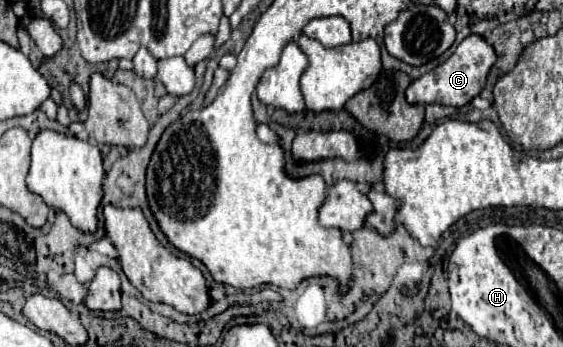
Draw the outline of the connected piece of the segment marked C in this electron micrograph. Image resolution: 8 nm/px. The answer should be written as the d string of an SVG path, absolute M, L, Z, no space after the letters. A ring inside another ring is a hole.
M469 35L457 45L455 53L447 61L443 61L441 65L437 65L433 71L425 73L423 77L411 81L411 85L407 89L407 101L421 103L421 105L441 103L441 105L463 107L465 103L469 103L473 97L477 97L481 93L481 89L485 87L487 73L493 67L495 59L497 59L497 55L495 55L493 47L481 35Z

